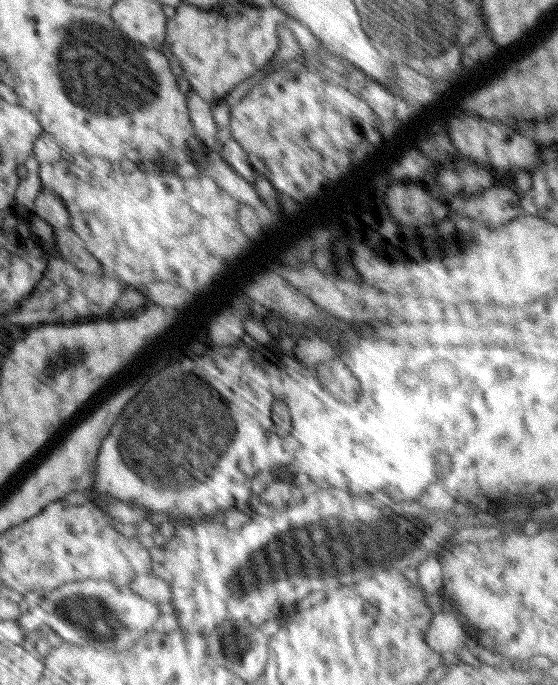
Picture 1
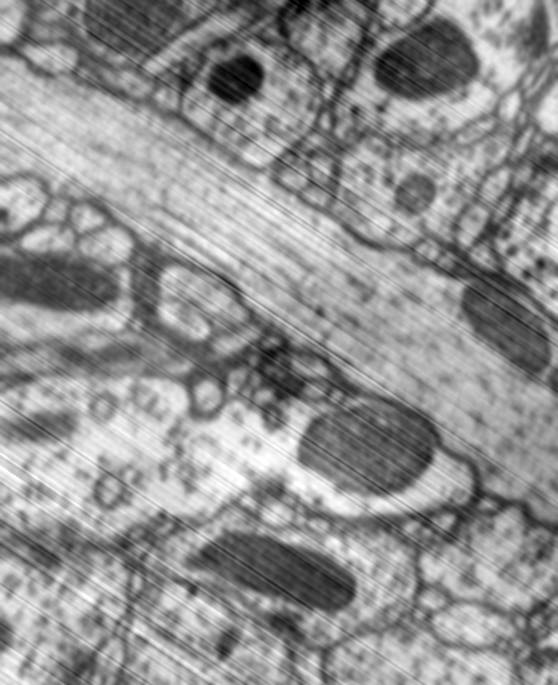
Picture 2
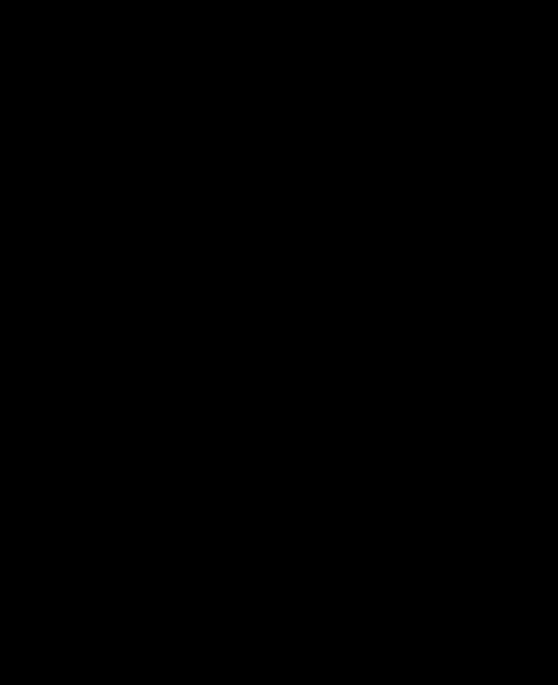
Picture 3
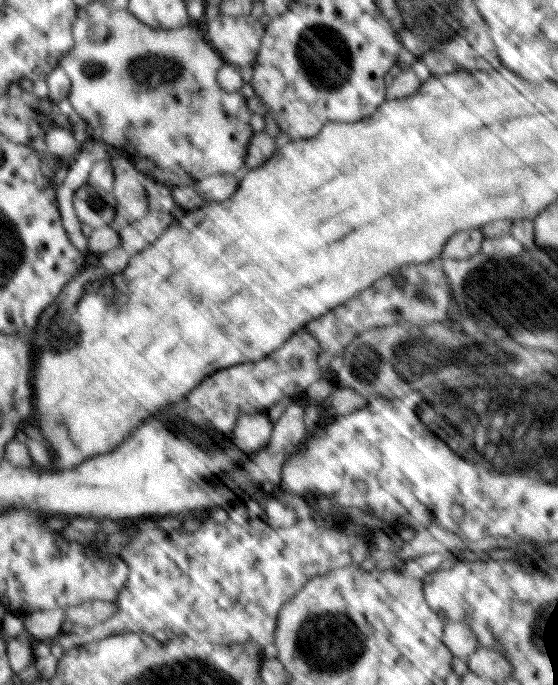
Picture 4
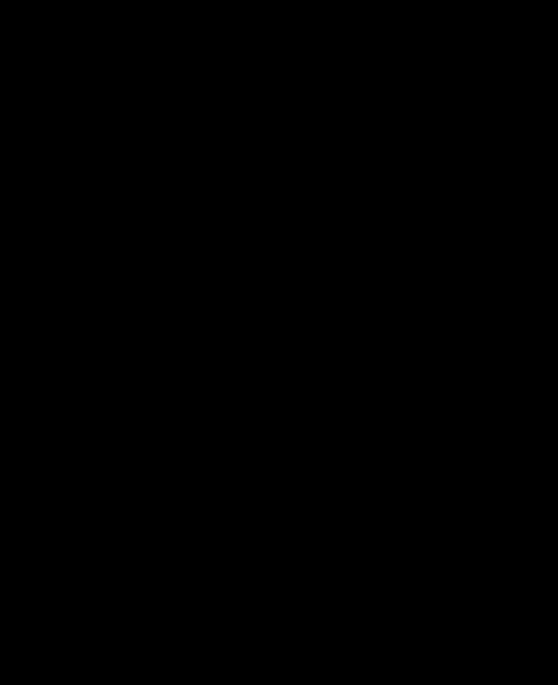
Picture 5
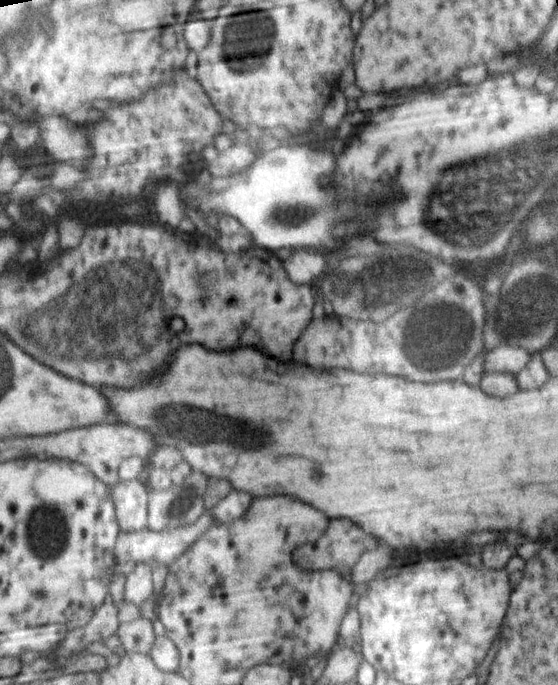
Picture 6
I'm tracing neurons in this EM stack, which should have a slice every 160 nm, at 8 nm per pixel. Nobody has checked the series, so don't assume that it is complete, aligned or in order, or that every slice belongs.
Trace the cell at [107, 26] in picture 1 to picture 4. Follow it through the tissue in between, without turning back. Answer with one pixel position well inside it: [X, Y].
[114, 62]

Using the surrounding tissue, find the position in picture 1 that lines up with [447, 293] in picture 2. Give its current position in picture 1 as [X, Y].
[130, 331]

